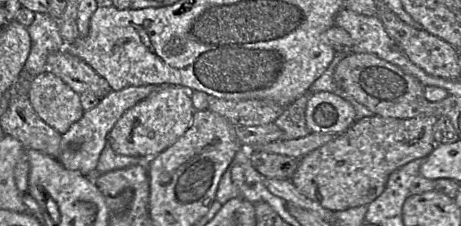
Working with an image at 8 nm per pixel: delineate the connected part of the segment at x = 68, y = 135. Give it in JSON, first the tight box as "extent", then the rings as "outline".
{"extent":[58,85,173,178],"outline":[[[144,85],[127,87],[119,91],[110,91],[100,99],[96,107],[84,112],[82,117],[61,135],[58,162],[68,170],[77,171],[84,176],[93,178],[99,156],[107,144],[107,137],[120,117],[131,107],[147,98],[149,95],[165,86],[173,85]]]}

